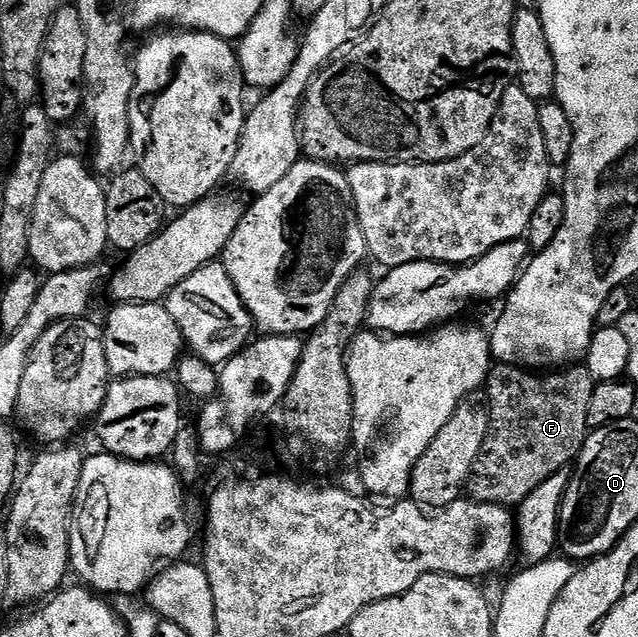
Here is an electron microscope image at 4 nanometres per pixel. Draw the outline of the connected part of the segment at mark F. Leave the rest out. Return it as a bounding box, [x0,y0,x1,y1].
[465,363,595,509]

